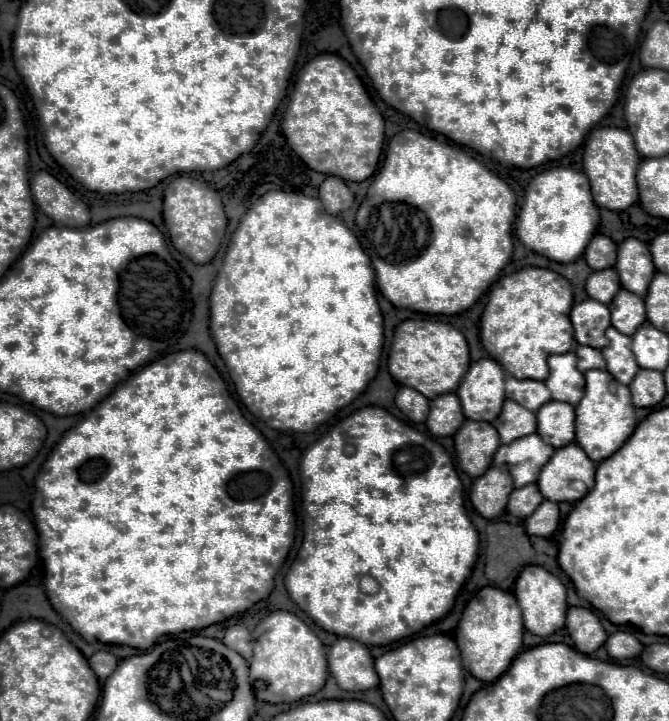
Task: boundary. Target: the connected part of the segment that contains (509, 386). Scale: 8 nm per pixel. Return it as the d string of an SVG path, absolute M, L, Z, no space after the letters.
M514 376L506 378L506 398L516 400L520 406L536 412L542 404L550 402L550 392L540 380L518 380Z

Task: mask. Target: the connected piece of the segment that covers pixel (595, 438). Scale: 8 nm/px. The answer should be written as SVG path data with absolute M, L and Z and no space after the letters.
M606 370L584 372L586 392L576 406L576 442L584 448L590 460L602 462L612 456L634 432L636 414L628 386L614 380Z

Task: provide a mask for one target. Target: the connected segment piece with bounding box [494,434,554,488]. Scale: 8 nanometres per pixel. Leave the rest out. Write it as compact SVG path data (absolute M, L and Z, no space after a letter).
M528 434L510 444L502 444L496 450L494 464L506 464L512 472L514 488L522 488L524 484L536 482L540 468L550 460L552 452L554 448L544 444L538 434Z

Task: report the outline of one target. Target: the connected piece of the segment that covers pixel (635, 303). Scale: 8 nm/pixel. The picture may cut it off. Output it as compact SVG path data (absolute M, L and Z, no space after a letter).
M620 288L608 308L612 312L612 326L626 336L632 336L634 330L646 320L644 300L624 288Z

